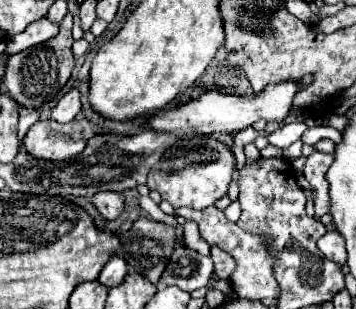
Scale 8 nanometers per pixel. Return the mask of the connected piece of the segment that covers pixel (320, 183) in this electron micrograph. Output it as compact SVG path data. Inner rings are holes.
M313 151L305 163L303 175L315 189L315 215L317 217L323 217L325 213L329 213L329 207L331 207L329 183L325 179L325 173L331 163L333 163L333 157L329 153L321 153L321 151Z

